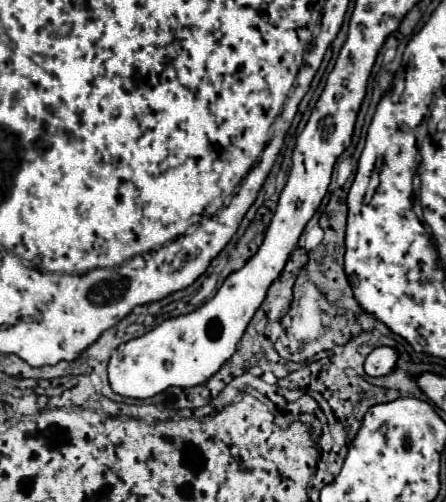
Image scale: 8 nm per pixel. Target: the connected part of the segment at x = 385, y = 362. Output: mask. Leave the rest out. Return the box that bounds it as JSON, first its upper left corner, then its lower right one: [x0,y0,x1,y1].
[364,346,398,376]

